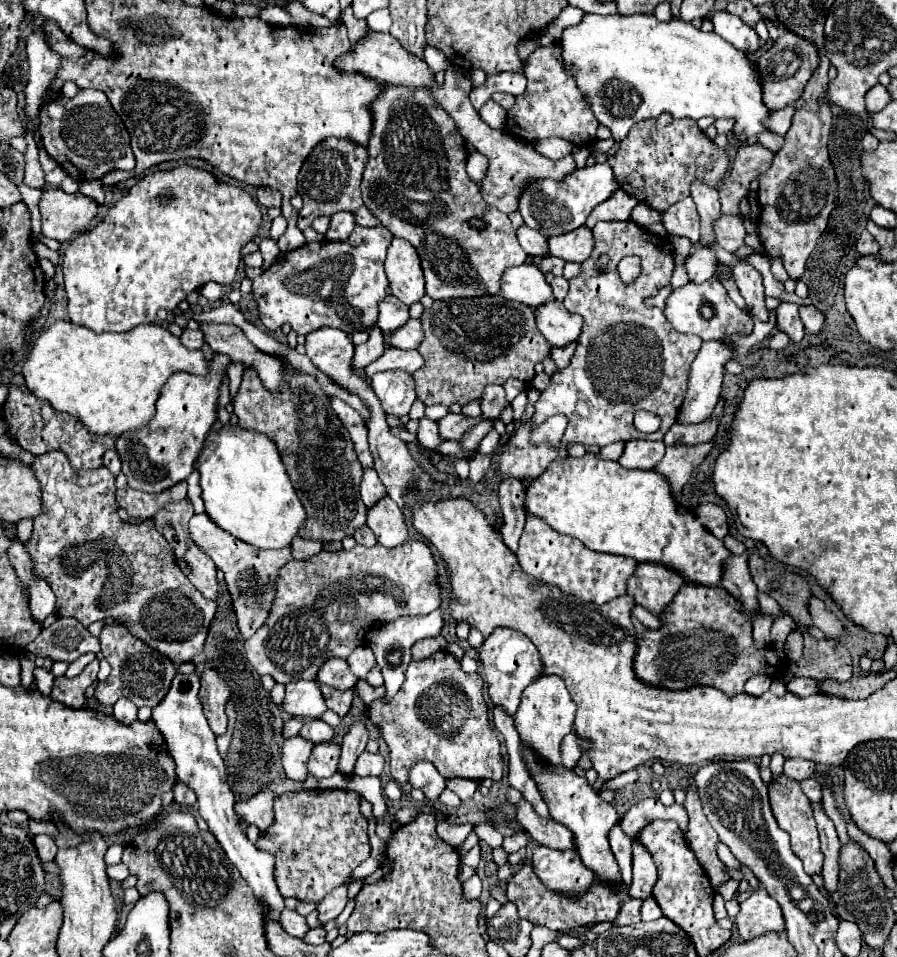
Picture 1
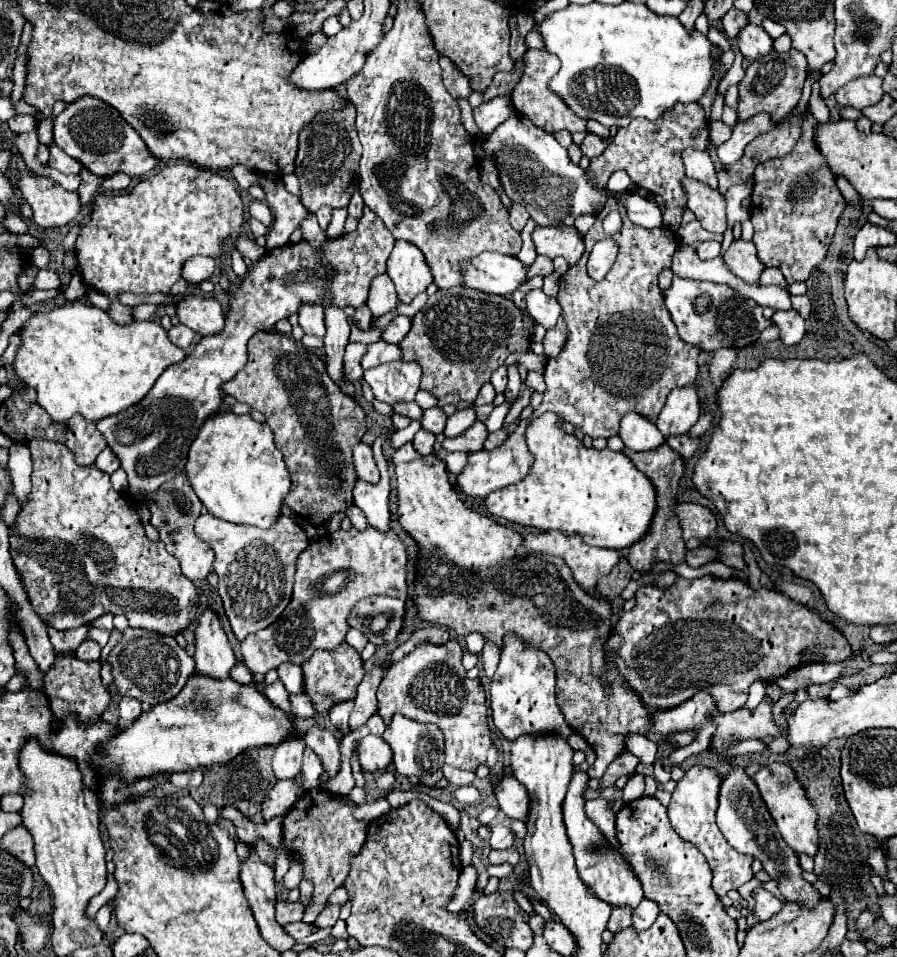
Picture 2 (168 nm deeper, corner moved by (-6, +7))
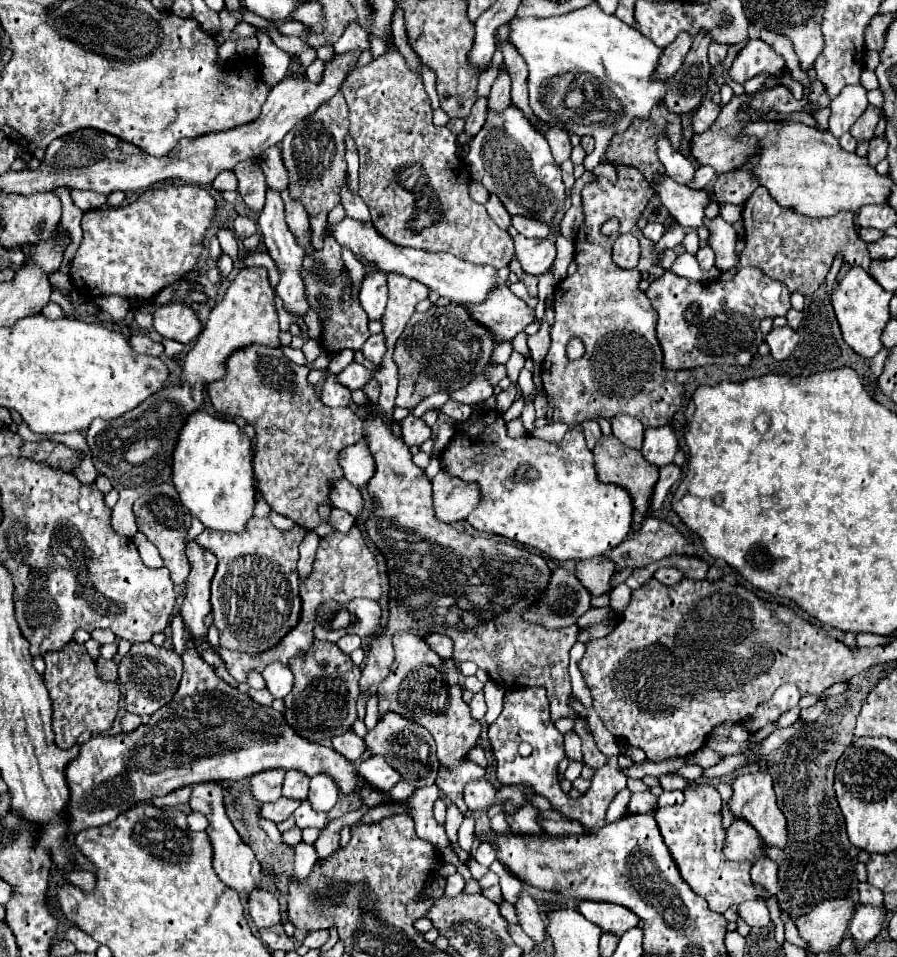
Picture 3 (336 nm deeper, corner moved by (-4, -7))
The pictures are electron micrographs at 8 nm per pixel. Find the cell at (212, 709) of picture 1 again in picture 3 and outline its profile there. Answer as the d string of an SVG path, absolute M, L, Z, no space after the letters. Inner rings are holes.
M188 541L188 547L186 547L186 557L190 561L190 575L186 579L186 597L184 597L184 603L182 603L182 617L184 617L184 625L186 625L186 631L192 635L192 639L198 641L198 649L200 649L200 655L206 663L210 663L212 667L218 667L218 665L224 665L224 661L218 657L216 651L212 651L212 647L206 643L206 627L204 627L204 615L210 613L210 583L212 583L212 577L214 577L214 571L216 571L216 557L200 547L196 541Z

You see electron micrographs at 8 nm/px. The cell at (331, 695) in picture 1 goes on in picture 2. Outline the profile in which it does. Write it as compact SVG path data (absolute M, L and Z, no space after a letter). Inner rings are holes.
M340 701L338 705L332 705L330 709L330 721L334 727L338 727L342 733L348 733L348 717L352 713L354 701Z

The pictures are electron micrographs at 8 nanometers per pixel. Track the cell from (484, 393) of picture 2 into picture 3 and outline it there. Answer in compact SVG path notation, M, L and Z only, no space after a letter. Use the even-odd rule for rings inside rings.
M446 401L444 407L436 409L440 413L444 413L446 417L450 419L458 419L458 421L466 421L470 415L472 415L472 407L470 405L464 405L464 403L456 403L456 401Z

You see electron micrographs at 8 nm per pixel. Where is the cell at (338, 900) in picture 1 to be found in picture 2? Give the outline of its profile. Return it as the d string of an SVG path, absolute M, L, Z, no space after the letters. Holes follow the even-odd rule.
M328 905L328 907L318 915L316 925L318 925L318 927L332 927L332 925L338 921L340 909L342 909L342 905Z

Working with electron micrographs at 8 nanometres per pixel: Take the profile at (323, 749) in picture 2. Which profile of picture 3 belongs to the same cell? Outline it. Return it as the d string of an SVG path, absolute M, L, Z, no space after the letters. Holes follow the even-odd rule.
M316 775L310 779L308 801L314 811L330 811L338 801L338 787L328 775Z

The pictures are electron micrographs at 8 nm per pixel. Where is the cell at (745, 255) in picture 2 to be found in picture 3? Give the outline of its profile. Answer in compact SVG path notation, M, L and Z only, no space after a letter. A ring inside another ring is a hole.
M722 217L704 219L704 227L710 231L708 245L716 253L716 267L718 269L732 269L738 265L738 257L734 253L736 245L736 231L730 223L726 223Z

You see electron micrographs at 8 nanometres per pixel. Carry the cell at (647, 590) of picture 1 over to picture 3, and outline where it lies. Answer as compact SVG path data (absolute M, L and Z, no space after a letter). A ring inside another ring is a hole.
M604 435L594 447L592 447L594 459L596 459L596 475L602 483L612 483L618 487L624 487L632 497L634 507L634 519L632 525L638 529L648 515L648 503L652 497L652 487L658 481L658 467L650 465L646 459L642 459L640 451L632 451L630 447L624 447L614 435Z

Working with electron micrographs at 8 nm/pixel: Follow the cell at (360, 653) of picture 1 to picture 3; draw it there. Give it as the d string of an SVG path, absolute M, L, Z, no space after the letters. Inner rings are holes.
M344 635L336 645L338 645L344 653L350 655L354 649L360 647L360 637L358 637L358 635Z

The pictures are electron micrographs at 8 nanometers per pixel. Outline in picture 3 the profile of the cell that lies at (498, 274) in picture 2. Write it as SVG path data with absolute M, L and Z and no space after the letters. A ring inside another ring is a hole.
M346 217L338 225L326 223L324 237L334 237L338 241L338 245L350 249L360 263L366 261L366 263L374 265L378 271L382 271L386 275L388 273L398 273L398 275L416 279L416 281L424 283L428 289L434 289L436 293L448 297L454 303L460 303L460 305L462 303L464 305L482 303L488 297L488 293L492 291L492 287L498 285L494 267L464 263L464 259L448 255L448 253L434 253L434 251L410 249L410 247L394 245L388 239L384 239L370 221L368 223L360 223L360 221L354 221L350 217Z

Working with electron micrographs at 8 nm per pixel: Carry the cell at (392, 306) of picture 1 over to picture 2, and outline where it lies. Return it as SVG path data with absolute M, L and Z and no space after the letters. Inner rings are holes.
M378 275L378 277L372 279L370 295L368 295L368 303L366 305L370 307L374 317L386 315L386 313L394 311L400 305L396 289L394 289L394 283L390 281L388 275Z

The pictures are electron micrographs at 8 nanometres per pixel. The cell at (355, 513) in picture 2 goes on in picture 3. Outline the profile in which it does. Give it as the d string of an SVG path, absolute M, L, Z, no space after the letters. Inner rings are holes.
M332 509L330 511L330 519L328 523L336 529L336 531L350 531L350 527L354 525L354 517L348 515L348 511L340 511L340 509Z

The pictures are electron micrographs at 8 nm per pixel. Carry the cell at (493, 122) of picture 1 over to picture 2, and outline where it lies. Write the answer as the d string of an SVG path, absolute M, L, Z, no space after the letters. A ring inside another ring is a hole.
M494 97L474 109L474 121L482 129L482 133L488 135L502 121L506 121L506 117L510 117L510 113L514 113L514 105L512 105L510 97Z

